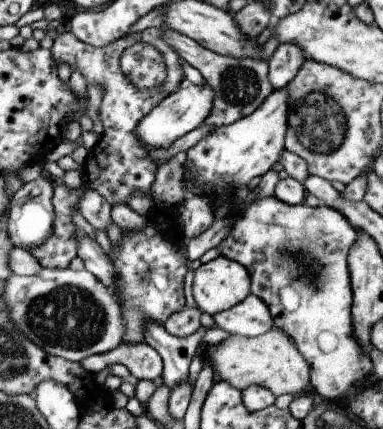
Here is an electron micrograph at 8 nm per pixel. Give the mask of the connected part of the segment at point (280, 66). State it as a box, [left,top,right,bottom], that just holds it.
[268,43,306,90]

